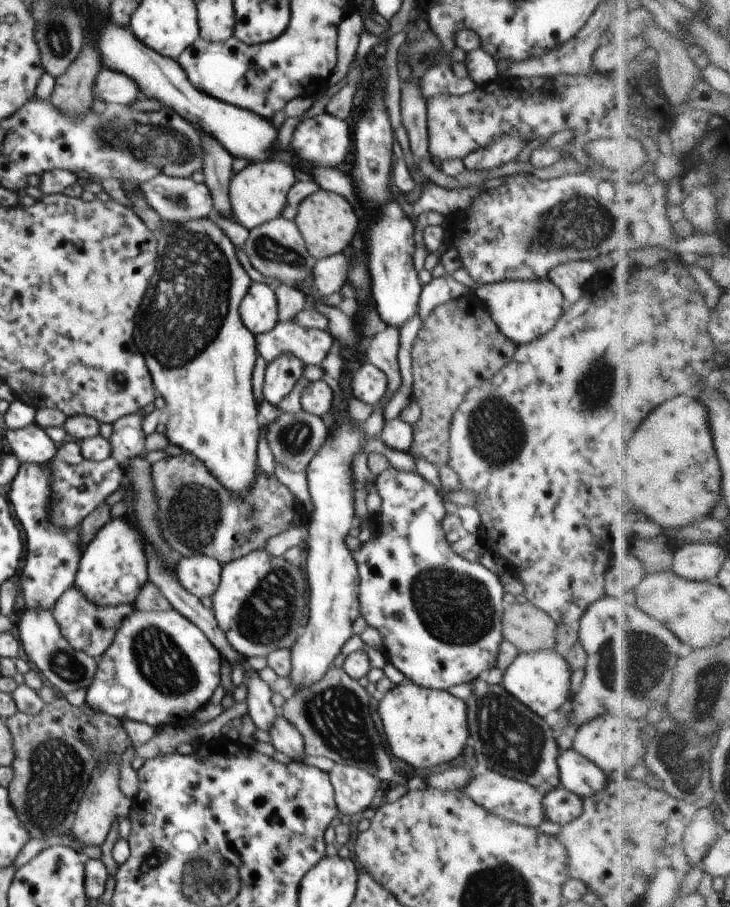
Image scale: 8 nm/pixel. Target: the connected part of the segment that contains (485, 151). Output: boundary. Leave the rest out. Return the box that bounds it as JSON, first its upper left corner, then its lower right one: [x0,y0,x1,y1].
[463,133,527,170]

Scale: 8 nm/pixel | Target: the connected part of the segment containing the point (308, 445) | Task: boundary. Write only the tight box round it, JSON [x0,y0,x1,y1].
[267,410,329,470]

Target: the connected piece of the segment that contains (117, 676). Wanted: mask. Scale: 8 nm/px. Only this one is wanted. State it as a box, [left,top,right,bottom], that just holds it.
[86,608,222,731]

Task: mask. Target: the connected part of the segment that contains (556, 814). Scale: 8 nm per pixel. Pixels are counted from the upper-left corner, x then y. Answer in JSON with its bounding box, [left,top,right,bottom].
[542,786,583,826]

